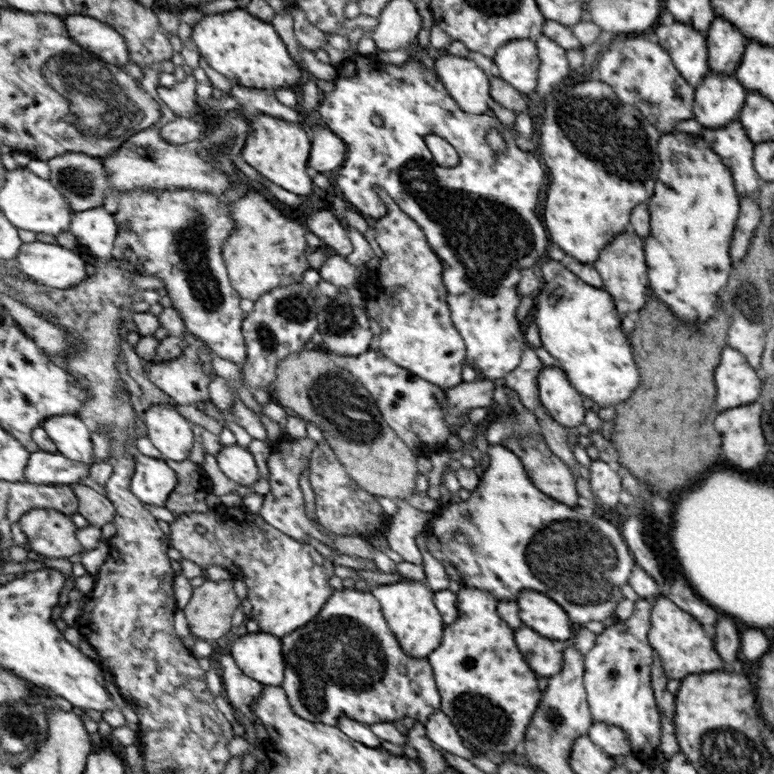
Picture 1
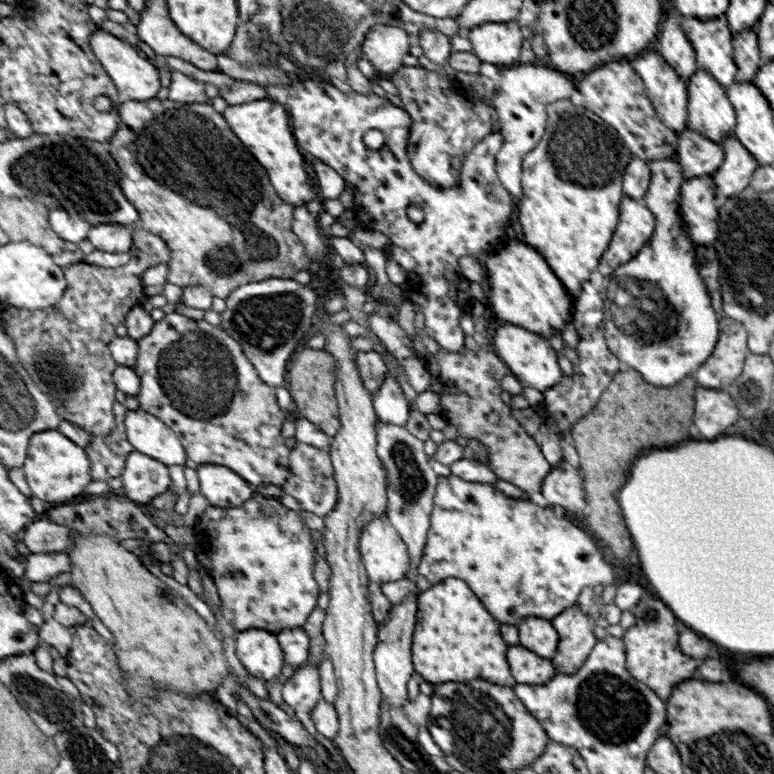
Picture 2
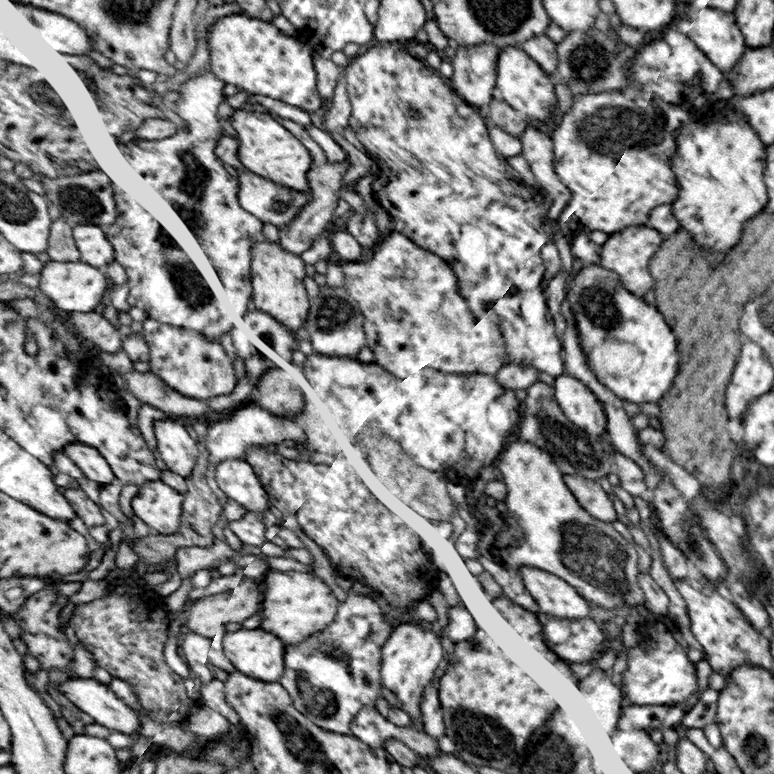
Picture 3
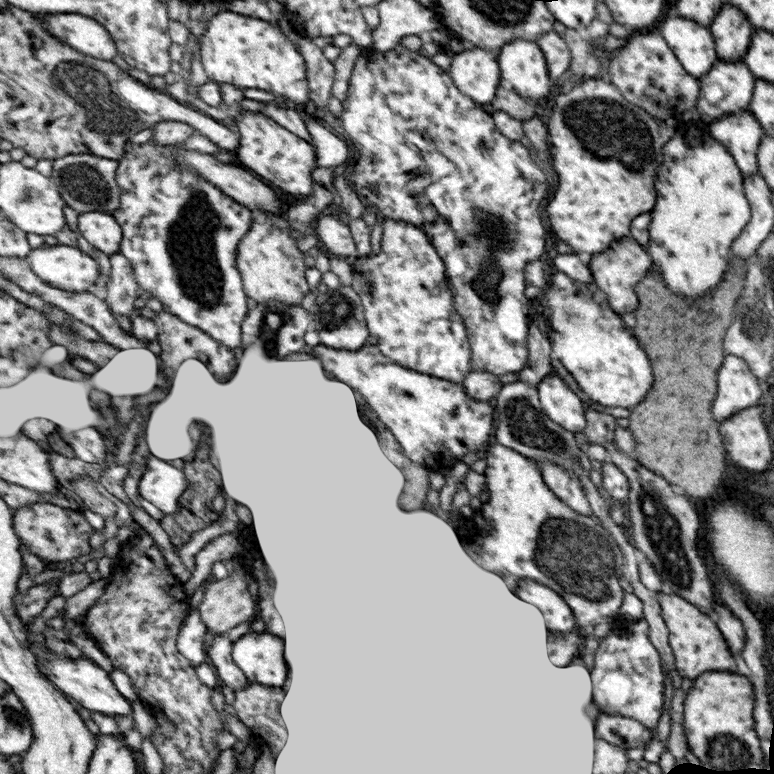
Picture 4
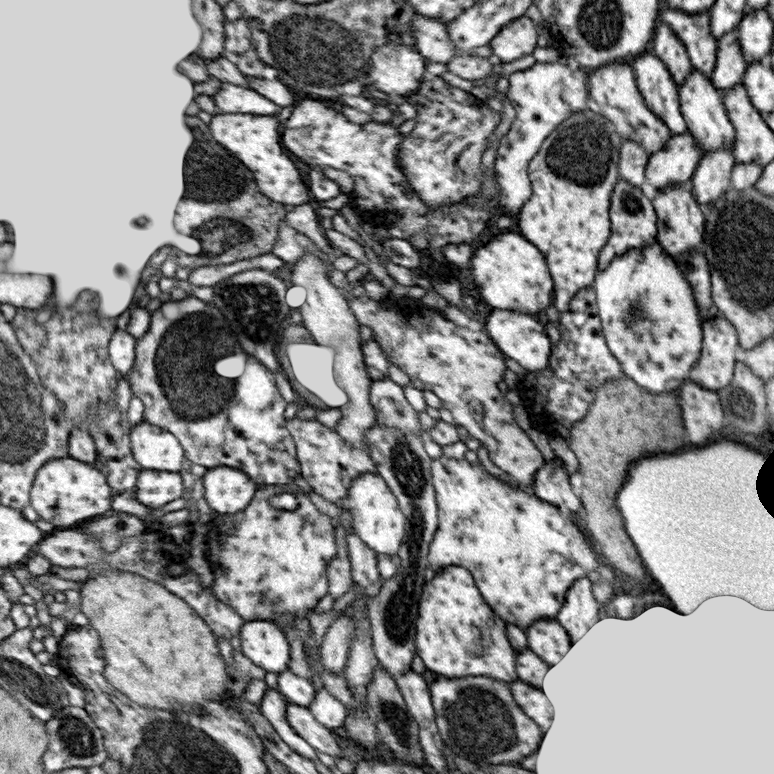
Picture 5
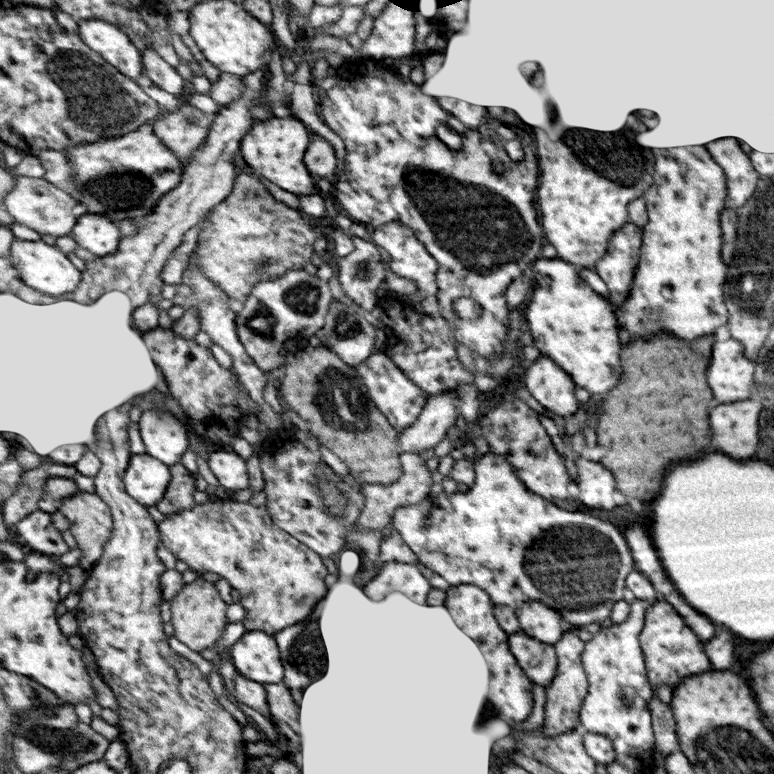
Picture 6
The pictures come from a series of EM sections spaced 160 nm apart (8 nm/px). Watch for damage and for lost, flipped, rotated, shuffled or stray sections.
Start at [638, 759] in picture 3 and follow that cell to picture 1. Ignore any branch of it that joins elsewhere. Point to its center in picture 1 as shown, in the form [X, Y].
[591, 764]

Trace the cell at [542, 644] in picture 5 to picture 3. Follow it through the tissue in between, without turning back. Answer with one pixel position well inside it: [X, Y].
[554, 596]

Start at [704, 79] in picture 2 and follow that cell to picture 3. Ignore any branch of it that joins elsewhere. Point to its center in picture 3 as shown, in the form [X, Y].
[758, 11]

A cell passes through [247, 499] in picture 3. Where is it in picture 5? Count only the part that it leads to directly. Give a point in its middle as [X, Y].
[228, 491]

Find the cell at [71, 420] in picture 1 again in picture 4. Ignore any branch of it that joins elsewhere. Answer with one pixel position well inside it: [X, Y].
[90, 444]

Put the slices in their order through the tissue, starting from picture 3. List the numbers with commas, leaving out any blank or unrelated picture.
3, 4, 1, 6, 2, 5

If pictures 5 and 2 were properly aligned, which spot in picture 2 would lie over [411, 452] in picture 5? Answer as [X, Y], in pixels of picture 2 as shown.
[409, 471]

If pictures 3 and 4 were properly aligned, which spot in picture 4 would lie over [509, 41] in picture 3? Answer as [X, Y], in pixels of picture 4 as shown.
[520, 33]

